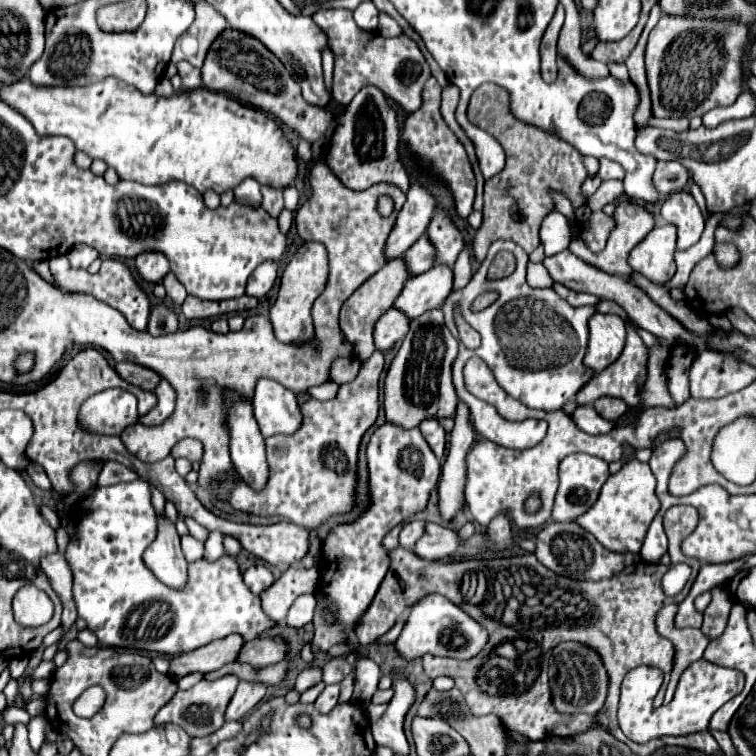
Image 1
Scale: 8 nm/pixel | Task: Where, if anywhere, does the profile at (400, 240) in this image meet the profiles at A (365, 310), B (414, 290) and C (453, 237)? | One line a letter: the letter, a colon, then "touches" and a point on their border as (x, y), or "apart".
A: touches (394, 258)
B: apart
C: touches (430, 220)

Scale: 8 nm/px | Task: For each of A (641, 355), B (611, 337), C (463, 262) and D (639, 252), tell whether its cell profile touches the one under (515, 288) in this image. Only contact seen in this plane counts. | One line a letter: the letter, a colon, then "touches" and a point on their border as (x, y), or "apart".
A: touches (583, 386)
B: touches (587, 345)
C: touches (464, 284)
D: apart

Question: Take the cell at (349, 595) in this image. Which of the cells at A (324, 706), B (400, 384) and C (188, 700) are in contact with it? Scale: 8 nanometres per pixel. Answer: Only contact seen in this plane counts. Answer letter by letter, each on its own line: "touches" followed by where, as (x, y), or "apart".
A: apart
B: touches (400, 426)
C: apart

